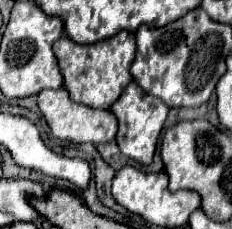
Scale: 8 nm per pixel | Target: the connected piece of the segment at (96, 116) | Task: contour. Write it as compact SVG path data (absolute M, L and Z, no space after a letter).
M64 87L62 89L56 89L56 91L42 91L38 95L38 107L40 107L46 123L50 125L52 135L56 139L62 139L62 141L98 145L98 143L112 141L116 137L116 133L118 133L118 121L116 121L116 117L114 117L112 111L92 109L92 107L74 103Z

